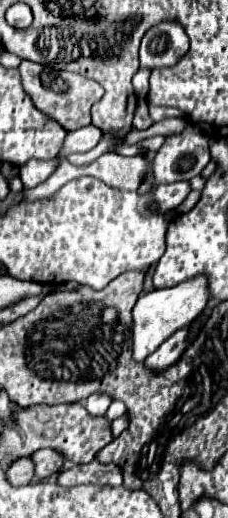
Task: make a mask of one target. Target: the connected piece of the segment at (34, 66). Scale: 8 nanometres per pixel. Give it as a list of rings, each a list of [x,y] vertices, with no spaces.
[[[22,61],[18,69],[22,73],[24,91],[28,93],[38,111],[60,123],[66,131],[76,131],[80,127],[90,125],[90,107],[104,95],[104,89],[96,81],[70,71],[56,71],[32,61]]]

